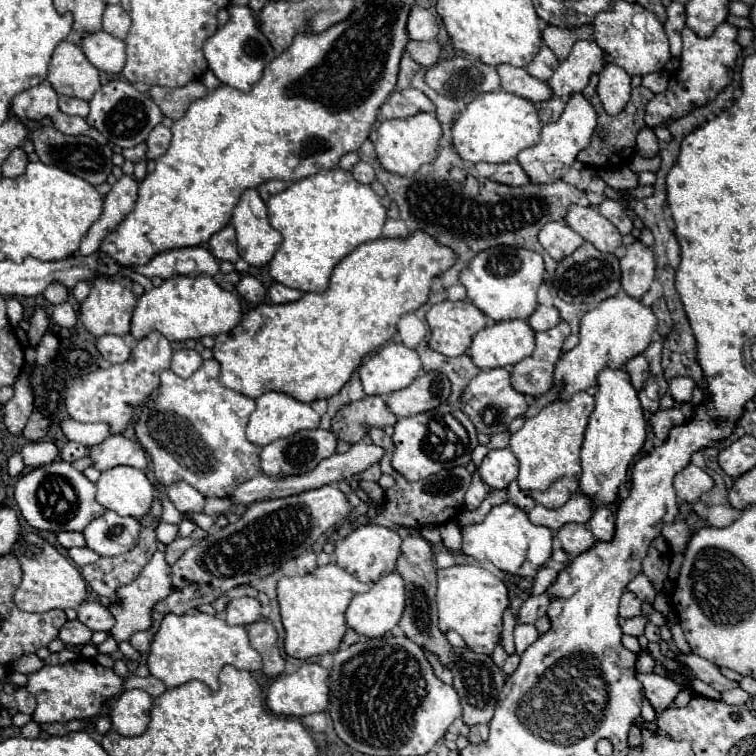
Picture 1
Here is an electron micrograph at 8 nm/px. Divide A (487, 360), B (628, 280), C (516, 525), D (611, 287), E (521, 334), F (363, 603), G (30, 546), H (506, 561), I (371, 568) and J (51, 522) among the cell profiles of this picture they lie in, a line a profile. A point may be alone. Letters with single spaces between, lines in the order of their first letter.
A E
B
C H
D
F
G
I
J

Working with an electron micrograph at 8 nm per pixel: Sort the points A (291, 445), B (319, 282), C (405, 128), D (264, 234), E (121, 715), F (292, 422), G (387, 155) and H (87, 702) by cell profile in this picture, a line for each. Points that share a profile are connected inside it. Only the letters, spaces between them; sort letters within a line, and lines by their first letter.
A
B
C G
D
E
F
H

